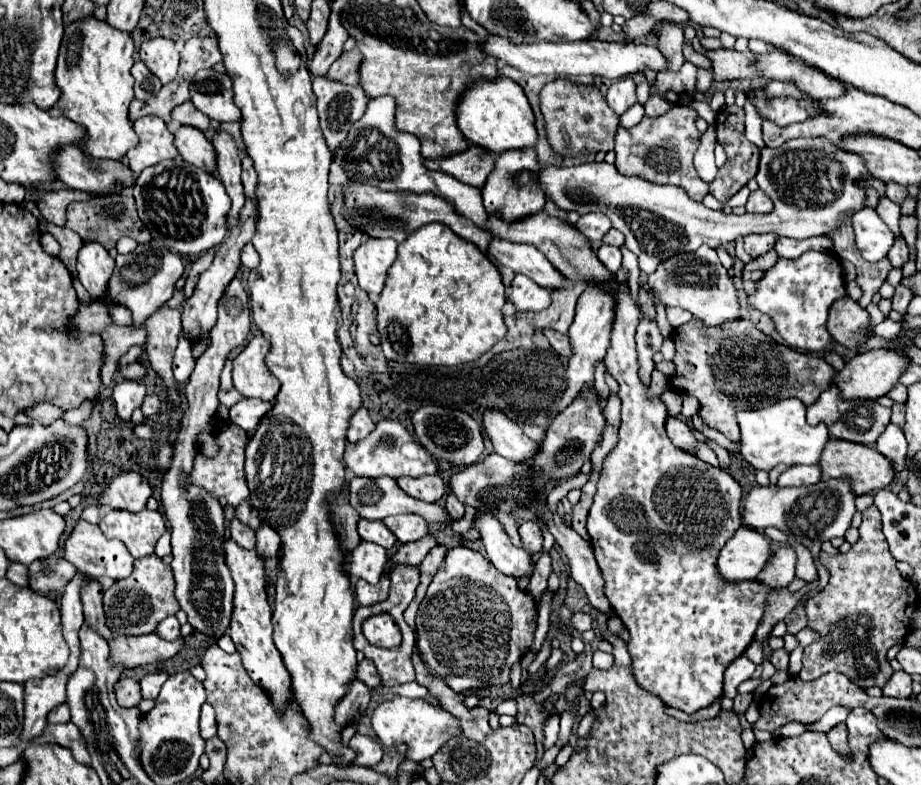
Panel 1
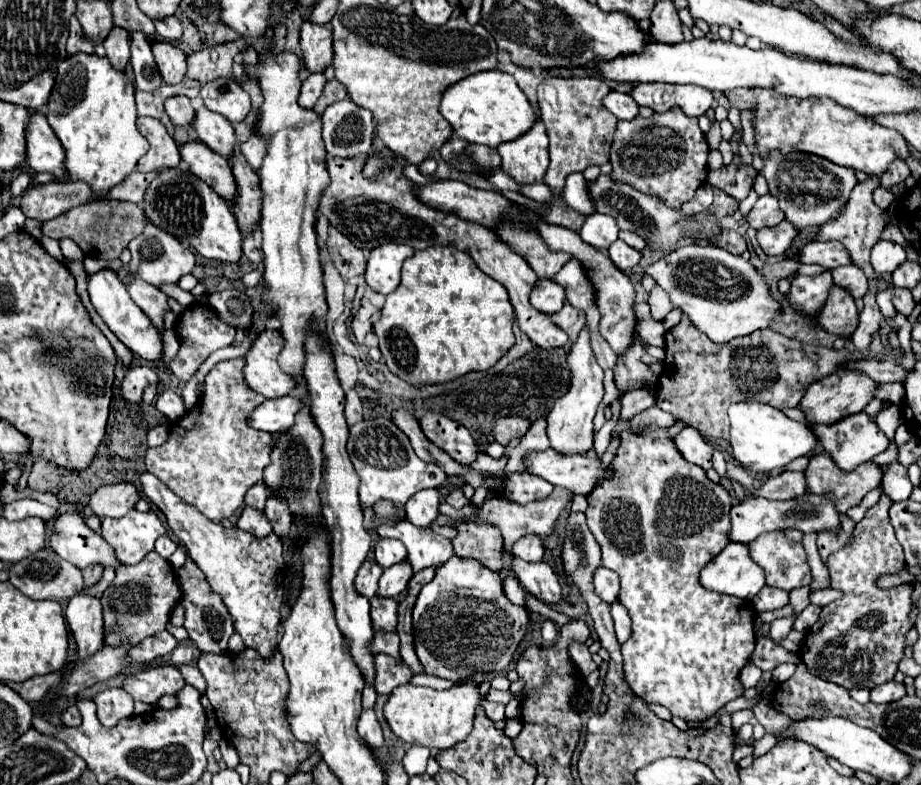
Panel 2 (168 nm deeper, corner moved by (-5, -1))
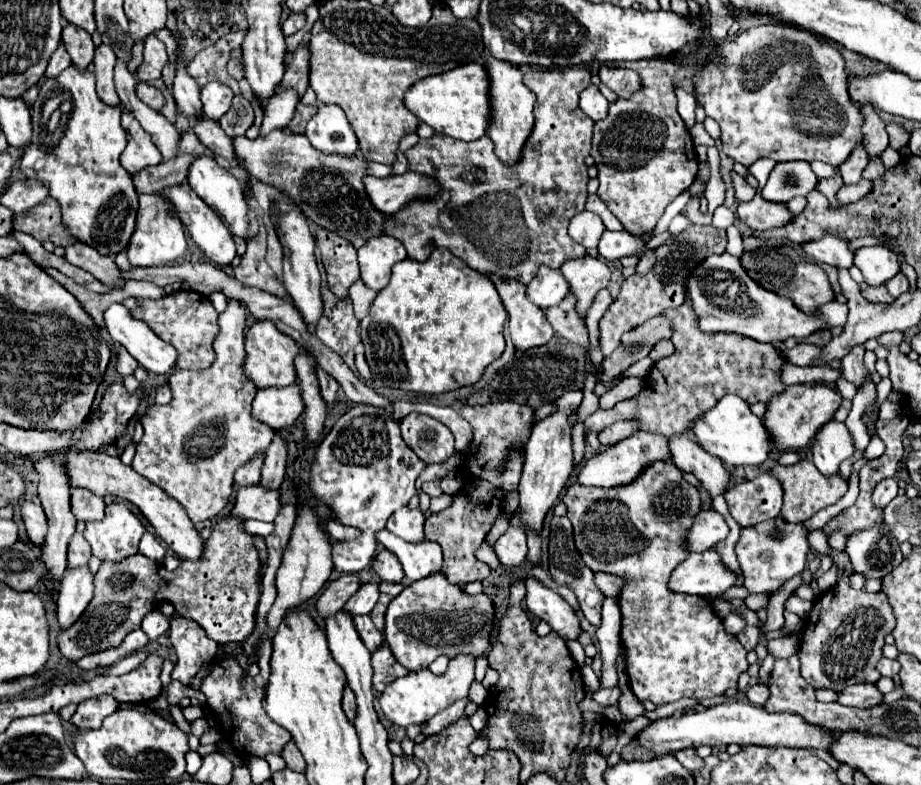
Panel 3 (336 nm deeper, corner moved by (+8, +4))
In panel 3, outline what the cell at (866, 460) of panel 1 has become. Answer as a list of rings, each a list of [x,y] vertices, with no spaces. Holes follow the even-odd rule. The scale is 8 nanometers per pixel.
[[[800,460],[794,466],[774,466],[772,472],[782,482],[782,488],[784,488],[782,516],[788,522],[806,522],[818,510],[822,510],[830,504],[836,504],[848,490],[848,482],[844,482],[844,478],[840,478],[840,474],[836,474],[834,478],[826,478],[824,474],[820,474],[816,470],[816,466],[810,460]]]

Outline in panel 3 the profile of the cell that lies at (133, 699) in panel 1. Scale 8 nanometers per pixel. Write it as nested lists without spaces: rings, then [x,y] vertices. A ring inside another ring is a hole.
[[[110,694],[104,696],[96,696],[96,698],[88,698],[84,702],[78,704],[76,714],[72,716],[70,724],[78,726],[78,728],[86,728],[86,730],[94,730],[102,724],[102,720],[106,716],[110,716],[112,712],[118,710],[118,702],[116,698],[112,698]]]

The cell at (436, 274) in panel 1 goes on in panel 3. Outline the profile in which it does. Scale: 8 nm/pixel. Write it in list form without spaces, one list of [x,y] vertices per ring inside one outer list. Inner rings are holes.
[[[434,250],[424,262],[404,258],[392,268],[390,284],[378,292],[368,316],[360,322],[360,338],[372,374],[376,374],[386,386],[408,392],[440,394],[478,382],[484,368],[504,352],[502,328],[506,316],[500,296],[488,276],[460,262],[450,250]],[[456,372],[462,372],[464,382],[456,382]]]

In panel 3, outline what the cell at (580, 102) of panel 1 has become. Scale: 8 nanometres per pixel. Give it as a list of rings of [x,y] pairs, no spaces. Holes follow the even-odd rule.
[[[580,66],[566,70],[528,70],[524,74],[524,84],[536,94],[536,122],[532,136],[522,150],[522,160],[514,166],[504,166],[494,156],[492,140],[488,136],[464,142],[444,134],[434,134],[430,140],[420,140],[412,150],[406,152],[410,170],[432,176],[442,184],[444,192],[438,198],[418,200],[396,212],[396,220],[386,222],[386,234],[398,238],[406,246],[410,258],[426,260],[434,244],[436,248],[448,248],[470,268],[486,276],[498,274],[502,278],[516,278],[524,284],[536,276],[536,270],[542,264],[548,268],[560,268],[568,258],[586,256],[584,246],[570,238],[568,222],[572,216],[584,210],[588,196],[588,166],[584,160],[590,154],[594,122],[580,110],[578,96],[592,84],[590,78],[590,70]]]

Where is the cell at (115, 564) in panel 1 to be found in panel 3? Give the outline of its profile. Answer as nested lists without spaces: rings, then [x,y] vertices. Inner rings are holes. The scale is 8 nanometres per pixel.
[[[24,502],[22,504],[22,518],[26,524],[26,532],[36,546],[44,544],[44,534],[48,532],[48,518],[40,504]]]

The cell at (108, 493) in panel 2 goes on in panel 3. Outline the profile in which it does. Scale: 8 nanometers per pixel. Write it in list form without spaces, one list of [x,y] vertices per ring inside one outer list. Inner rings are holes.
[[[72,488],[70,490],[72,498],[72,514],[78,518],[78,520],[100,520],[104,518],[104,508],[106,508],[106,502],[104,498],[92,494],[90,490],[84,490],[84,488]]]

